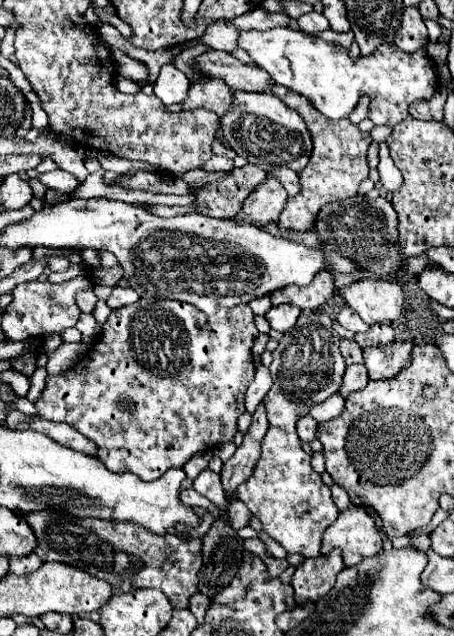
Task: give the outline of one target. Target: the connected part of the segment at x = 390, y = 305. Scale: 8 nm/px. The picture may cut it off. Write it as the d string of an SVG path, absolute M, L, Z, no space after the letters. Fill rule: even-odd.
M389 279L355 281L341 287L339 295L345 299L345 305L369 325L397 319L405 303L401 285Z

